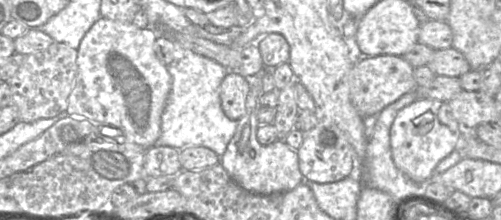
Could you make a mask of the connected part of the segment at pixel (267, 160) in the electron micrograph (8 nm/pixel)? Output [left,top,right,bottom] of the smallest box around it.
[220,76,304,195]

